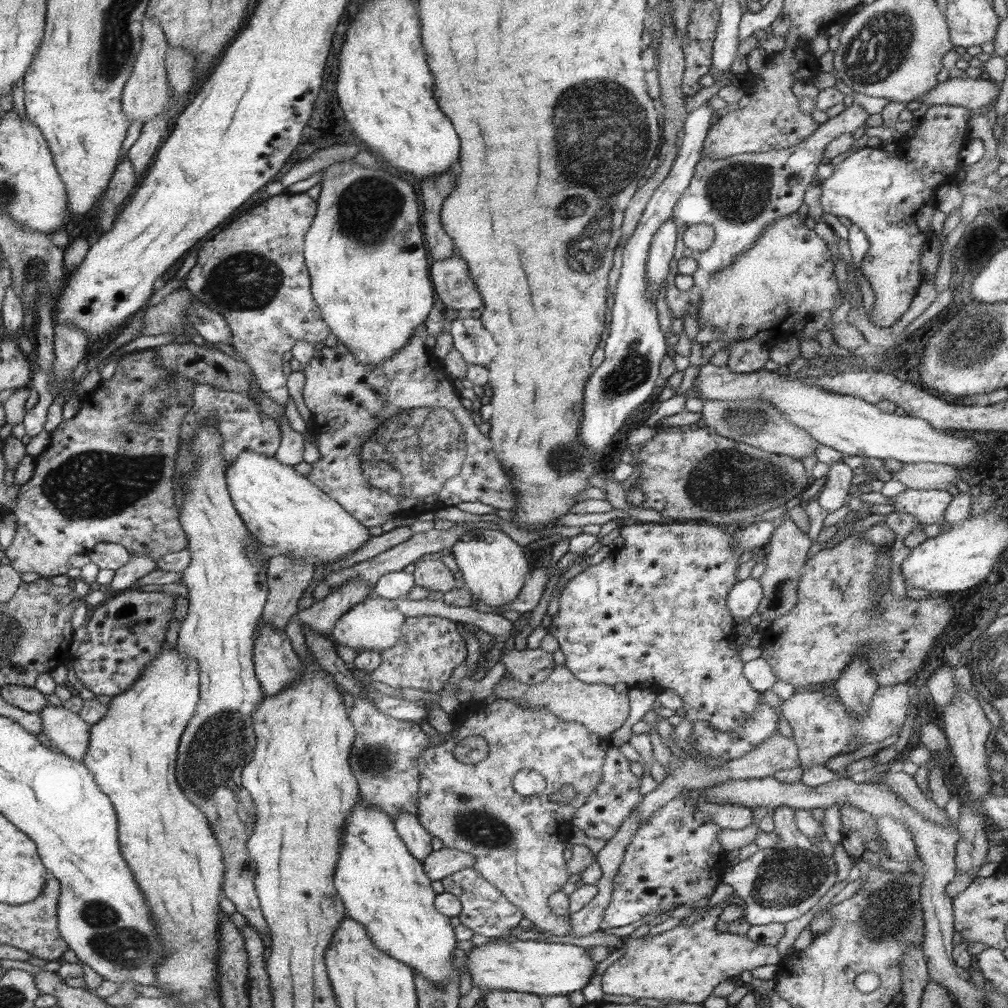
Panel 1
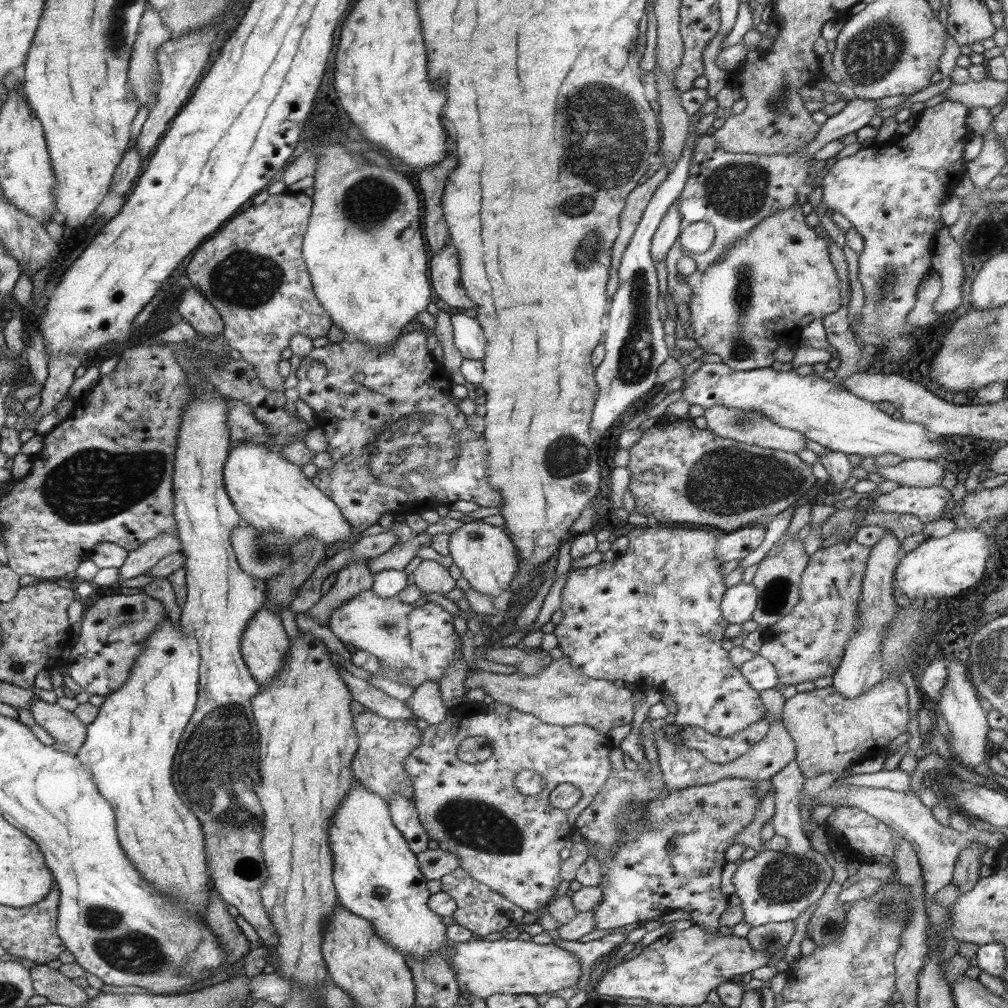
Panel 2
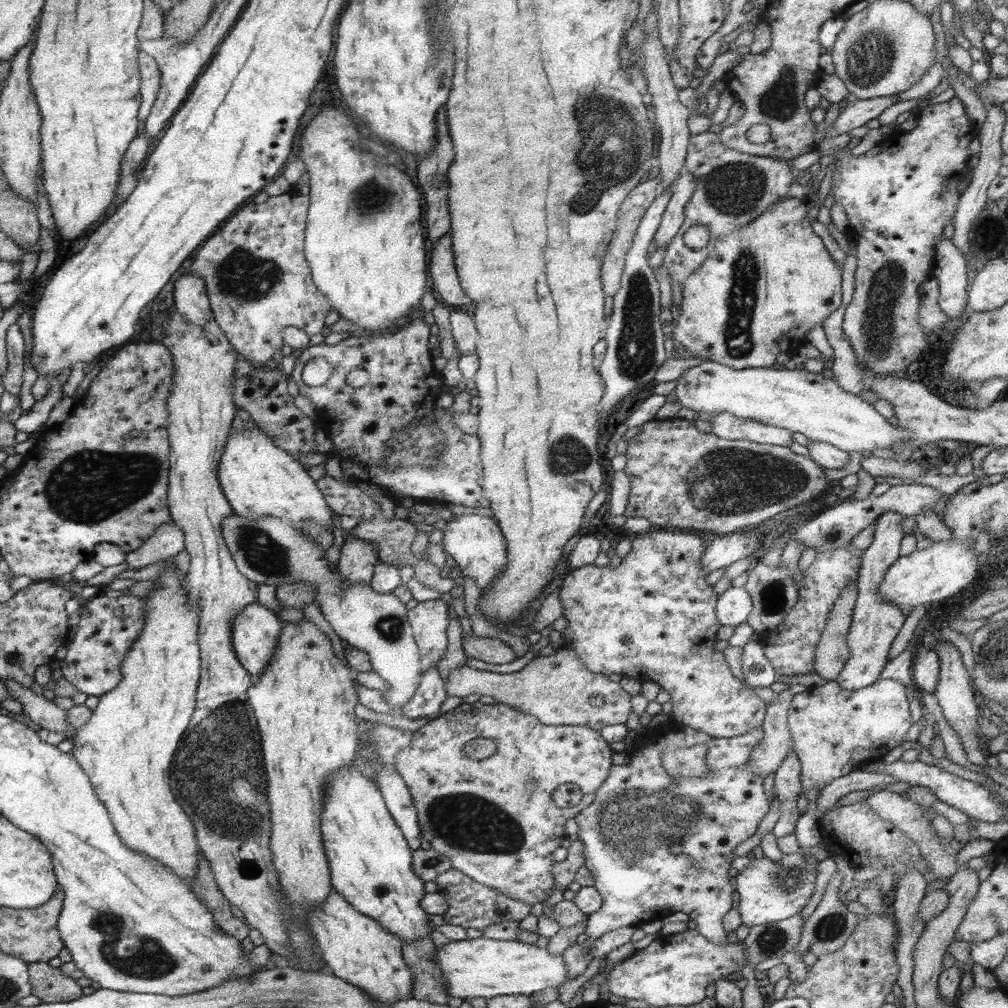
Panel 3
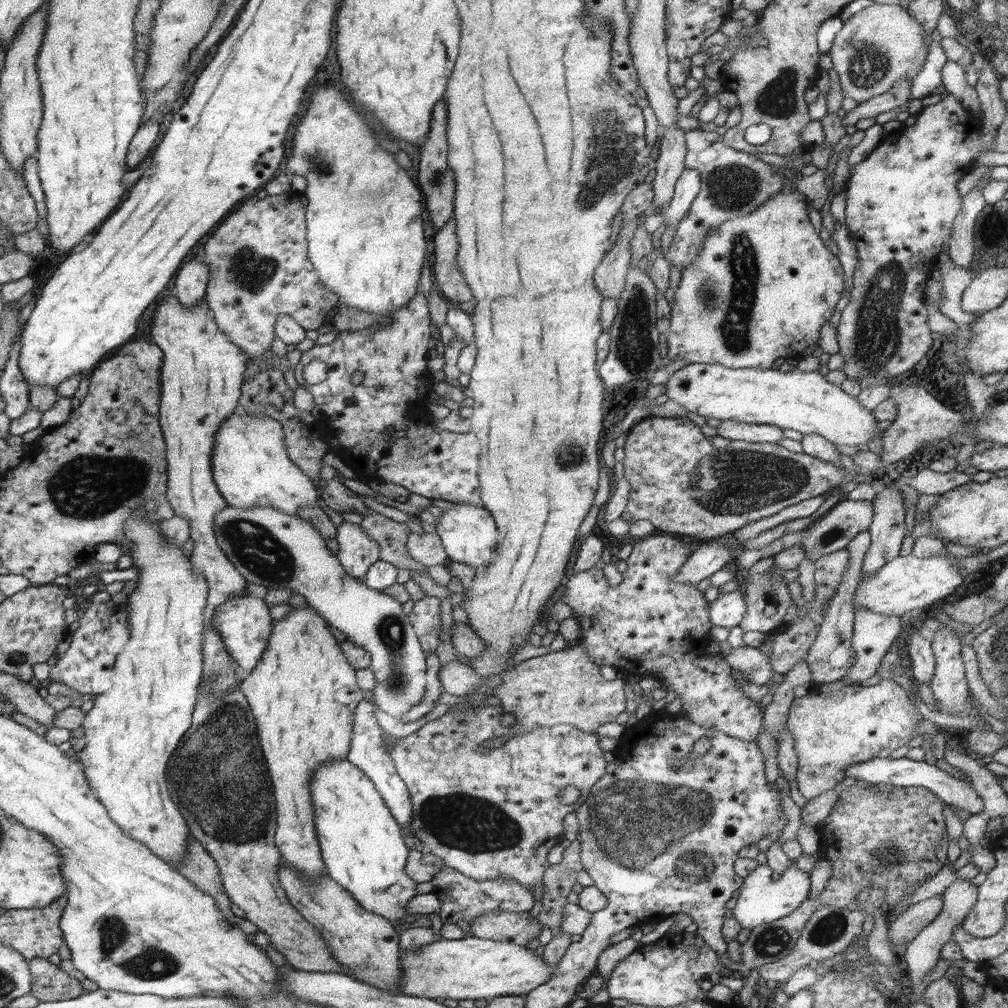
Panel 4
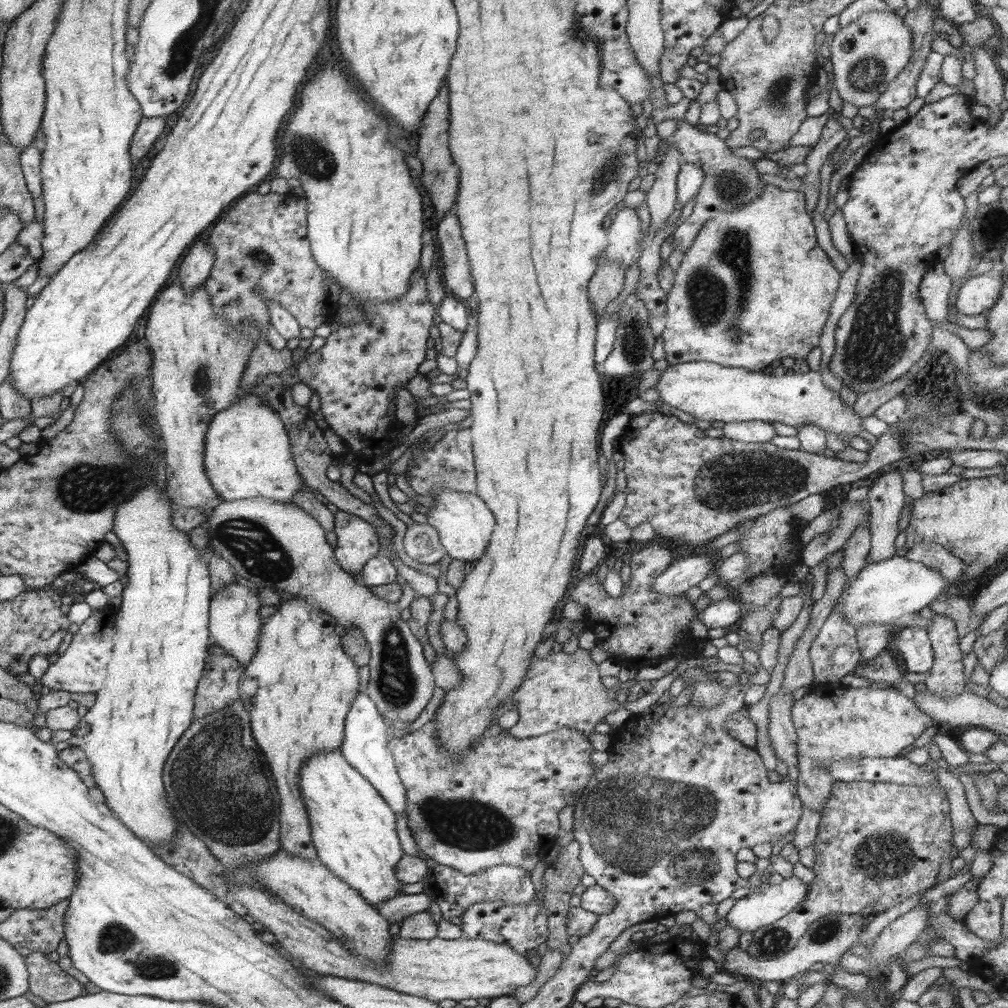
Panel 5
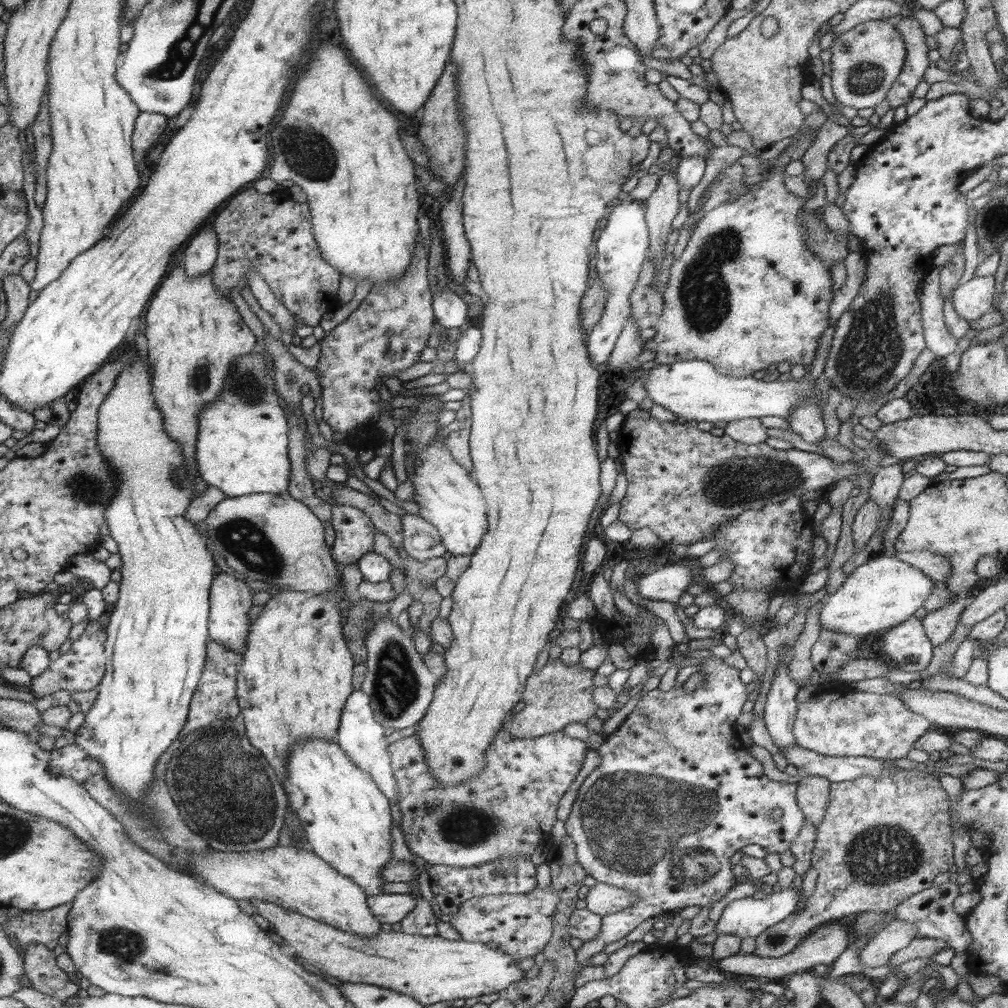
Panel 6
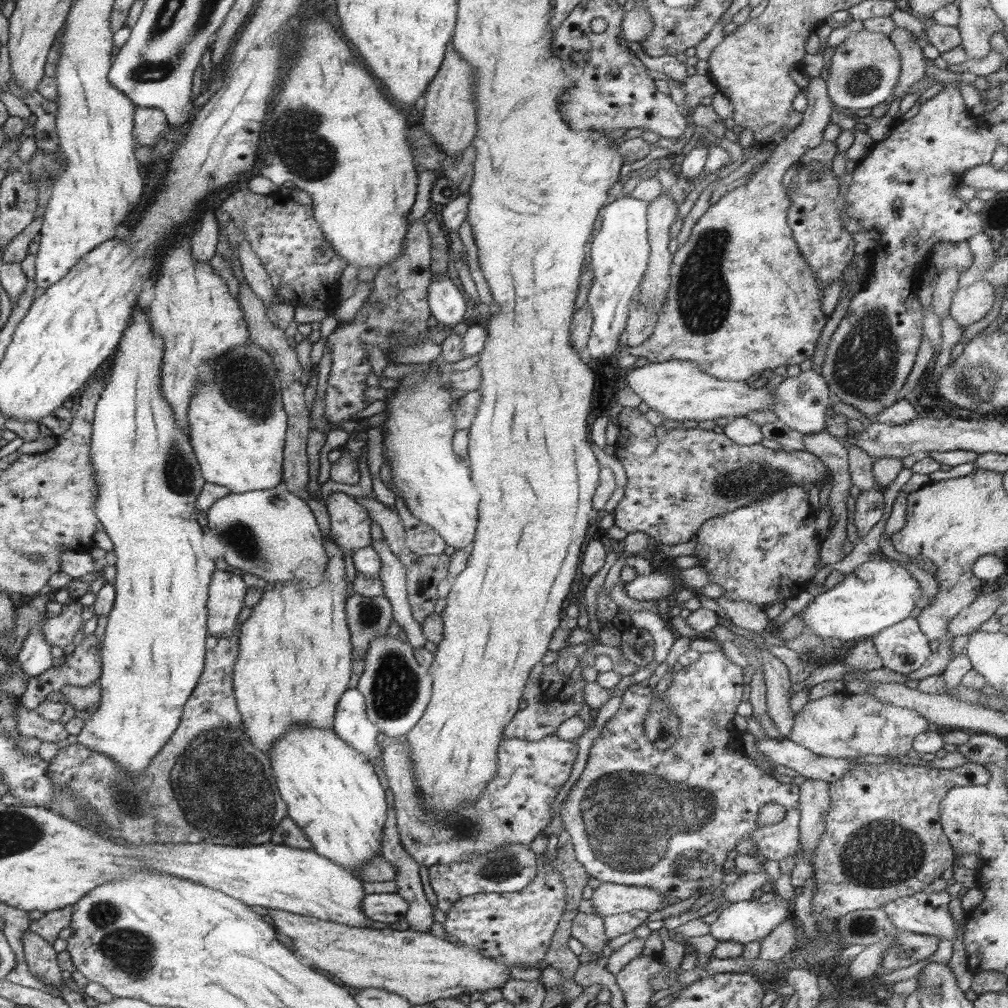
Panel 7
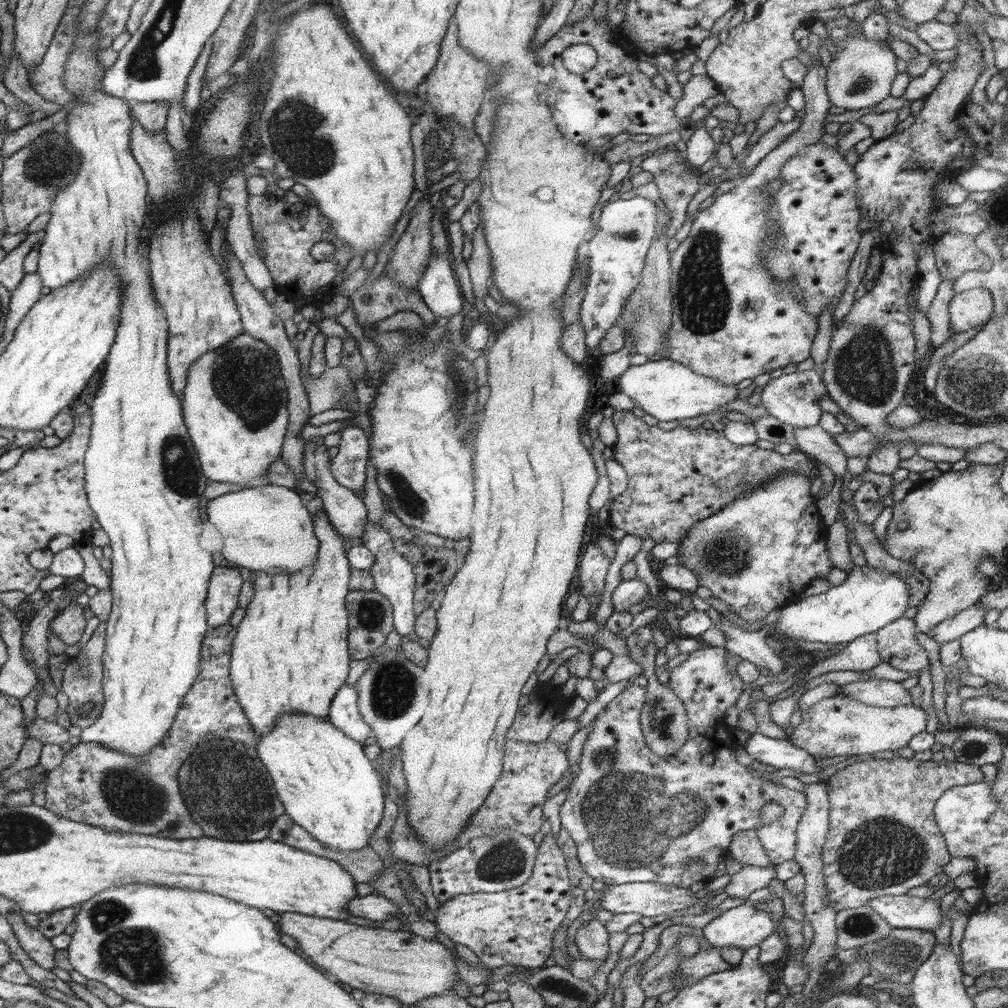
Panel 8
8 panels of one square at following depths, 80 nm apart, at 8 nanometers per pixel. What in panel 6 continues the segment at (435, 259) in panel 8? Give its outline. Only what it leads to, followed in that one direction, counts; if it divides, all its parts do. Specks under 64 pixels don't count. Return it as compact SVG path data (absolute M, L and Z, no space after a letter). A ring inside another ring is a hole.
M448 287L434 295L433 305L438 322L443 328L458 328L466 323L469 313L466 301Z

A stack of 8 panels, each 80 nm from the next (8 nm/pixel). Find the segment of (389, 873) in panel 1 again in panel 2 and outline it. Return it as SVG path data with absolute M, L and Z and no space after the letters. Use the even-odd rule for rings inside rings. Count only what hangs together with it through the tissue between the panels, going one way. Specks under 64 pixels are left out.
M354 777L349 791L334 811L333 819L329 820L329 838L334 856L333 884L339 904L350 913L370 921L372 928L388 944L402 952L406 959L408 956L424 959L439 953L440 946L446 940L448 920L434 913L429 906L429 896L432 894L427 888L428 880L421 872L417 854L428 850L430 837L419 820L415 802L400 794L395 795L388 804L382 796Z

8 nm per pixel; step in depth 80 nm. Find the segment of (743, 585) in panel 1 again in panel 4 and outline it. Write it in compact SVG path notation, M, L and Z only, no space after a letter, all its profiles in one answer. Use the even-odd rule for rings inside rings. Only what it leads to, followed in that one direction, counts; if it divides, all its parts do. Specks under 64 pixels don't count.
M738 589L730 593L720 594L710 603L710 620L713 626L734 628L740 624L746 612L744 591Z

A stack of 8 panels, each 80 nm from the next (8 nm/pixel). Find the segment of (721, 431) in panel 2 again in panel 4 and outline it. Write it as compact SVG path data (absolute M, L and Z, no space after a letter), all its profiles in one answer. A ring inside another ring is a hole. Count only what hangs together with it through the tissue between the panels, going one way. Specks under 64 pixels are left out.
M734 419L722 421L716 430L722 438L750 443L778 444L784 438L783 430L773 425L740 423Z

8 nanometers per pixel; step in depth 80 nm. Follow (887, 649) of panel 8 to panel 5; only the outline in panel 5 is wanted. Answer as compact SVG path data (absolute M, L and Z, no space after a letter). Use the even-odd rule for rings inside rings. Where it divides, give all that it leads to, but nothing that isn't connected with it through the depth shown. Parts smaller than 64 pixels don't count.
M919 625L898 627L892 638L896 652L902 656L903 671L928 672L935 660L927 630Z

